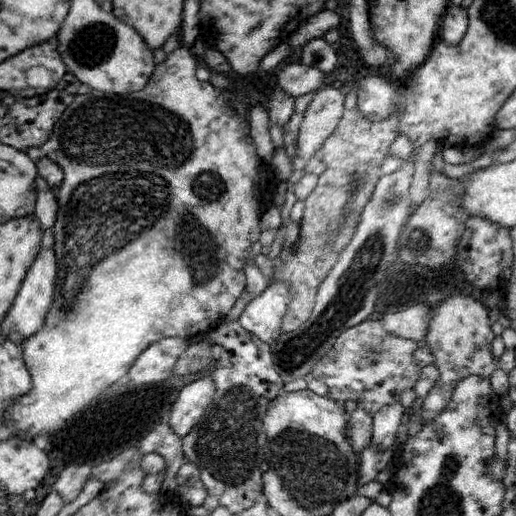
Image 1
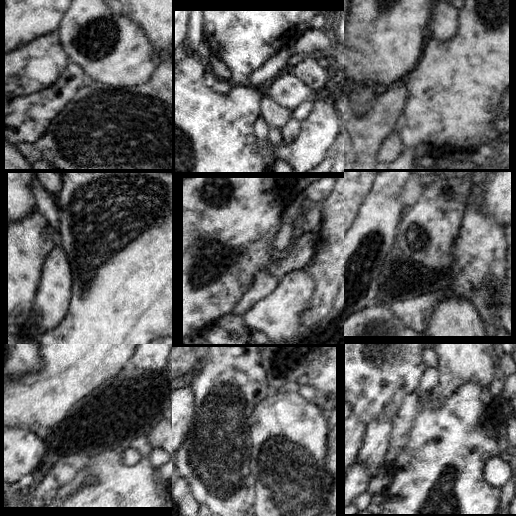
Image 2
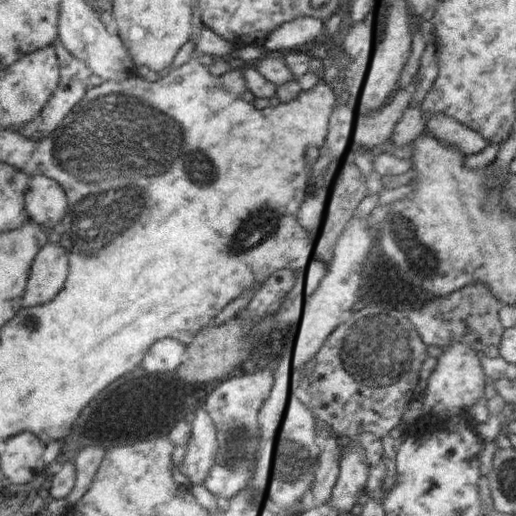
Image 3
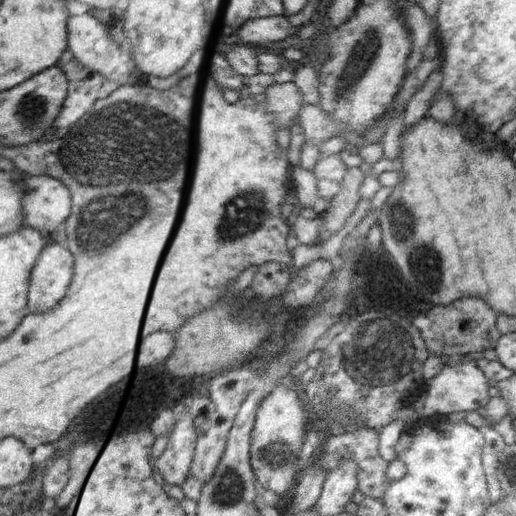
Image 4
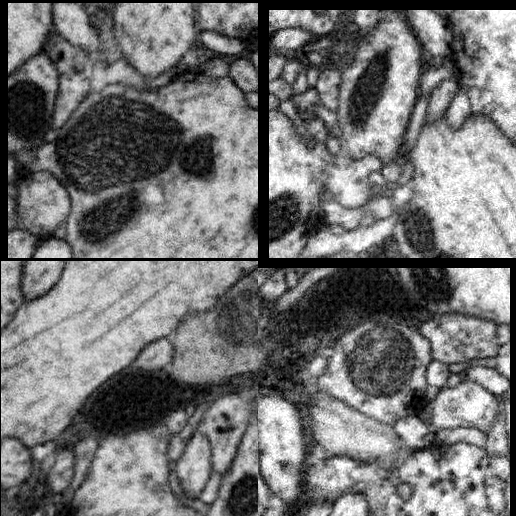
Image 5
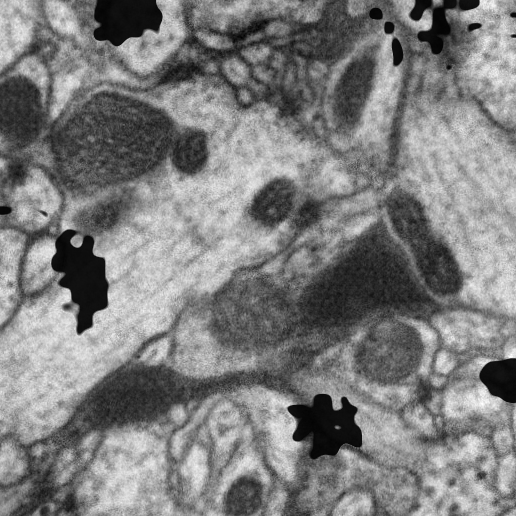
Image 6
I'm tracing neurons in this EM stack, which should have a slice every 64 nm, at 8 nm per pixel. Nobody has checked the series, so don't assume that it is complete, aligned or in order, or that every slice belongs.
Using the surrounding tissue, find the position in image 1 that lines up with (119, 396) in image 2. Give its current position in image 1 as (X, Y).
(116, 405)

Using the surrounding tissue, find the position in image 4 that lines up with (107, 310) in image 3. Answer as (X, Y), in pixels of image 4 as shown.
(112, 316)

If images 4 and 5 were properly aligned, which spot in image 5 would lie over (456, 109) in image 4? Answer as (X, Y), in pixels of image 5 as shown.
(470, 124)

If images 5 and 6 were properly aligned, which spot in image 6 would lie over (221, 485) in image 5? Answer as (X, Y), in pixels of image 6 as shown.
(221, 482)

